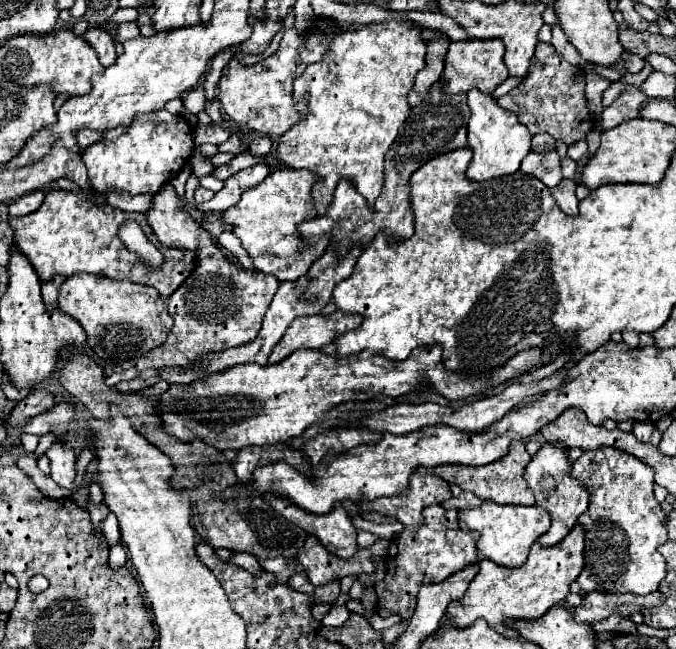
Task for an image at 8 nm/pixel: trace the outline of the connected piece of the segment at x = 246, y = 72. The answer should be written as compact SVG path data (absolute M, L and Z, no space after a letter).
M293 27L285 31L279 51L263 59L261 63L243 65L235 59L229 61L219 81L219 103L223 105L225 113L241 127L269 135L273 139L281 137L285 131L289 131L289 127L293 127L301 119L293 101L293 81L305 71L307 65L317 63L325 55L331 37L333 33L323 35L319 31L307 31L299 35Z

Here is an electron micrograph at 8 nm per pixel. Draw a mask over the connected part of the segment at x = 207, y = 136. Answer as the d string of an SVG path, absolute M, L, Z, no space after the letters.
M203 125L203 127L195 127L193 129L194 143L199 146L203 143L223 143L229 138L231 133L225 129L225 127L219 127L219 125Z

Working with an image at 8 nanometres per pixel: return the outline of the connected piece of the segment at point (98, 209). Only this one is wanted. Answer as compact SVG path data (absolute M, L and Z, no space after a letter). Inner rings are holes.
M49 191L43 205L35 213L25 217L13 217L11 227L15 229L15 245L27 259L31 259L31 265L35 267L41 281L51 279L55 273L97 273L109 279L129 279L133 283L151 285L163 297L171 297L173 291L177 291L179 285L195 269L195 253L187 249L163 247L157 237L153 237L143 213L127 213L103 203L95 203L83 191ZM125 221L139 223L147 239L163 253L163 265L159 269L153 271L143 259L139 259L139 255L131 253L121 243L117 231Z

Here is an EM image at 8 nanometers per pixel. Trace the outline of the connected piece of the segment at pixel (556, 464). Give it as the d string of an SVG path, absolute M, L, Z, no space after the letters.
M545 443L525 467L523 477L531 487L531 491L535 493L537 505L547 509L551 515L551 527L545 535L541 535L539 539L541 545L557 545L575 527L579 515L587 511L589 491L585 489L583 483L573 479L569 473L571 473L571 461L567 459L567 447L563 447L561 443Z

